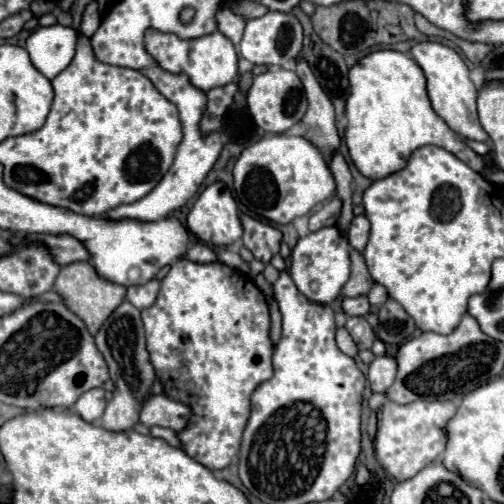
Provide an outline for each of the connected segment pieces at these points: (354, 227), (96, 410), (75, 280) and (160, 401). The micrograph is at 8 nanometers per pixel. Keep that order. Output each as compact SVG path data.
M358 215L352 219L350 223L350 245L356 249L356 251L364 251L366 249L366 243L368 243L368 235L370 235L370 223L364 215Z
M90 389L86 391L74 405L74 411L84 419L84 421L96 421L102 417L106 409L106 399L104 399L104 389Z
M78 261L78 263L72 263L72 265L64 265L60 269L60 275L56 277L54 287L64 297L66 307L72 309L86 323L86 327L92 335L100 329L100 325L108 319L108 315L126 299L126 287L116 285L108 279L102 279L88 261Z
M152 395L140 413L140 421L148 427L160 425L160 427L168 427L176 433L180 433L180 429L184 429L184 425L188 425L188 417L192 417L192 409L188 409L188 405L180 405L180 401L172 401L170 397L164 395Z

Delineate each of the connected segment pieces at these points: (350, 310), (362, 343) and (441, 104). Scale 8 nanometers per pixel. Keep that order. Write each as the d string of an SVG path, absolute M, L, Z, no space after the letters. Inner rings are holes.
M360 295L354 299L344 299L342 309L346 315L366 315L370 311L370 303L366 295Z
M348 317L346 329L352 335L354 343L358 345L358 349L370 349L372 347L376 337L374 337L374 331L364 317Z
M424 41L416 43L410 49L412 59L422 67L426 75L426 85L428 85L428 97L432 103L432 109L448 123L452 131L466 139L476 139L476 141L488 141L486 131L478 123L478 113L476 113L476 87L470 79L468 67L462 61L462 57L448 45L442 45L438 41Z

